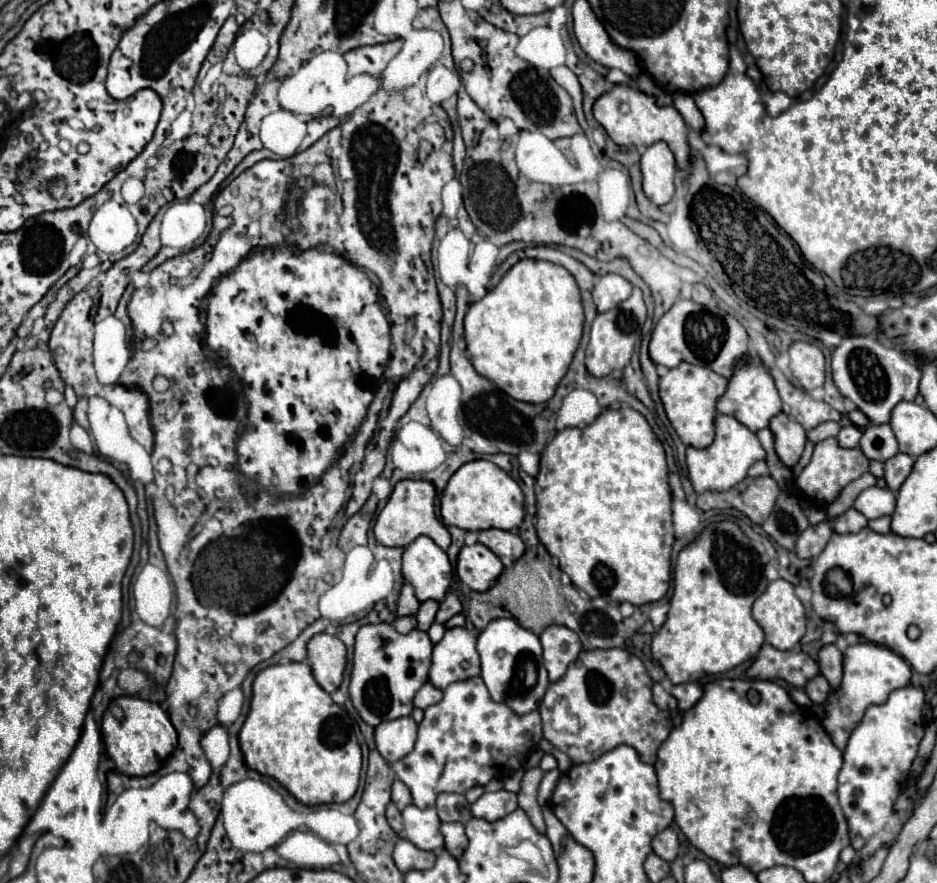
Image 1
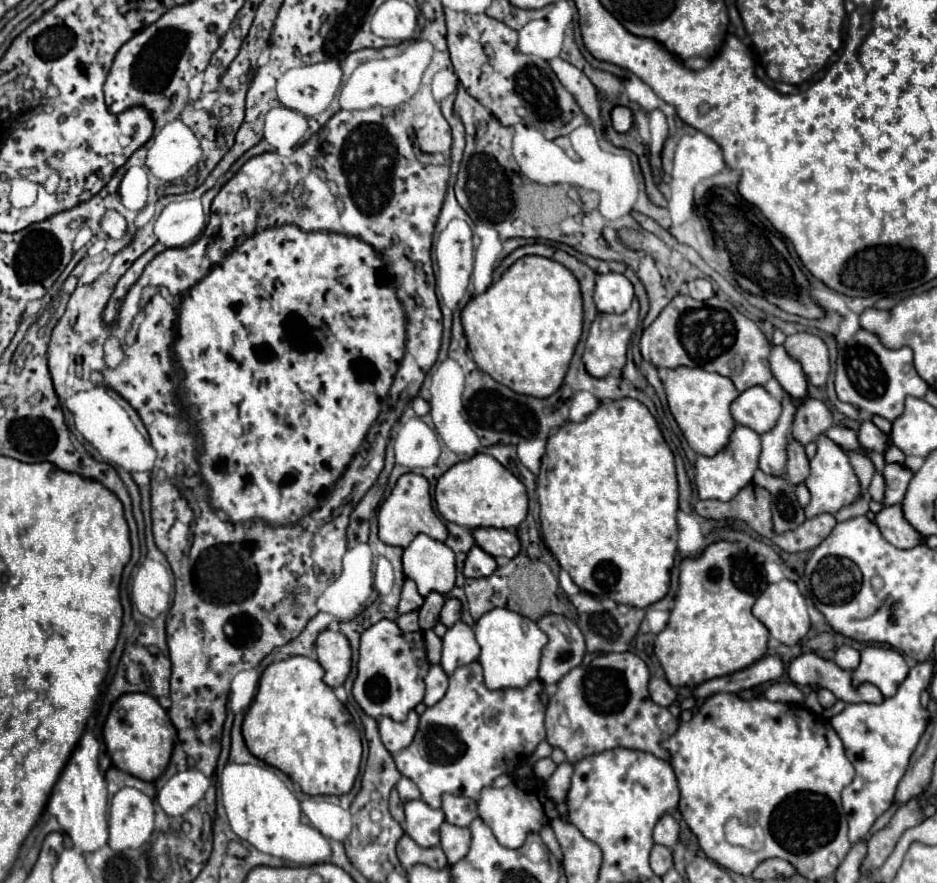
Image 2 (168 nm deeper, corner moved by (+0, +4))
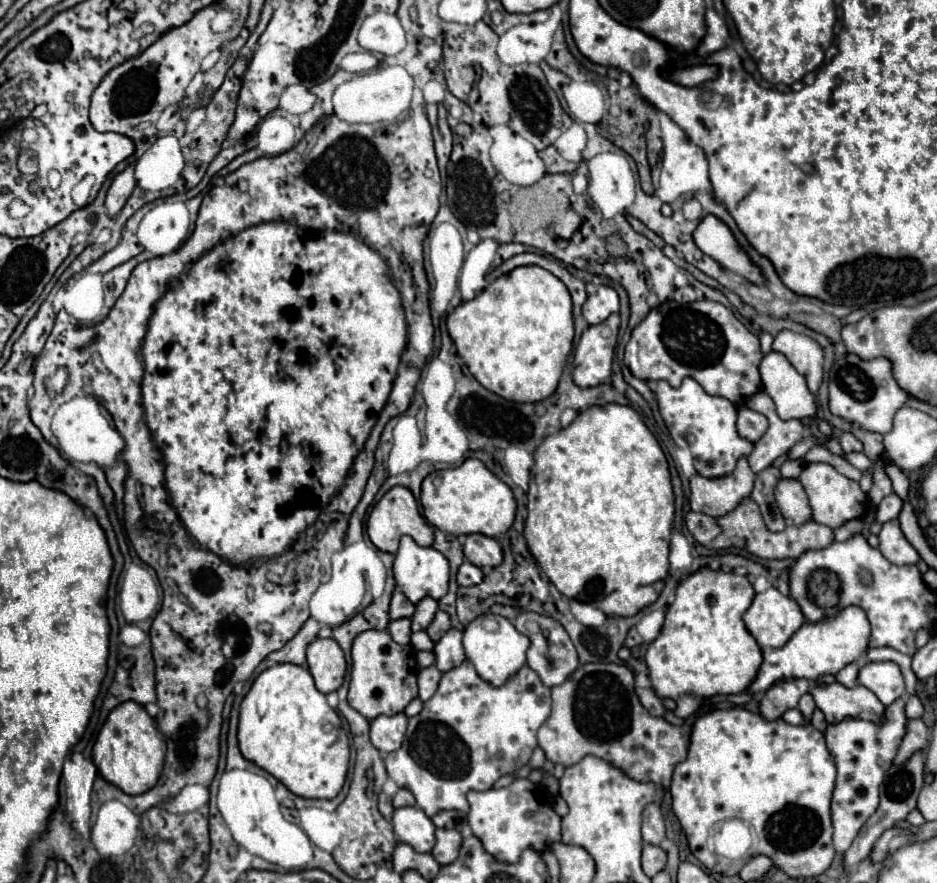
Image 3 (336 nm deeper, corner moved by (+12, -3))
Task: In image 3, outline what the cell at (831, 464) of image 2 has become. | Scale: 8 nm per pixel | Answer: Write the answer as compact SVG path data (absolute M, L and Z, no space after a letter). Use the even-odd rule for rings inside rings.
M811 462L805 464L803 472L799 474L799 482L803 484L807 496L809 496L809 506L811 506L811 518L819 524L825 524L829 528L837 528L847 520L853 518L863 518L865 506L867 506L867 494L859 488L857 482L845 478L839 474L831 464L825 462Z

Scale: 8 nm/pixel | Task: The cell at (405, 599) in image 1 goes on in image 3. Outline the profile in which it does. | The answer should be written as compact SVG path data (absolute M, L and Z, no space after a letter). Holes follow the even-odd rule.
M395 590L395 592L393 592L393 598L391 598L389 618L391 618L391 620L397 620L397 618L409 618L409 616L413 616L413 612L415 612L415 604L409 602L409 600L405 598L403 592Z

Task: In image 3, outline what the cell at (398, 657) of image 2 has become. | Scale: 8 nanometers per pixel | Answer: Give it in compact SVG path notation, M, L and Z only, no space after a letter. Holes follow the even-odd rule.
M387 630L361 632L351 648L351 684L347 702L367 720L381 714L395 716L417 698L417 674L415 674L415 650L413 646L401 646L391 640Z

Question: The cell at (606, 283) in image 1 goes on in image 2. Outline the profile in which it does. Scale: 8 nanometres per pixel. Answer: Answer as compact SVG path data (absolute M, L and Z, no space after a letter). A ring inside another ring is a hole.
M619 273L597 275L595 305L601 313L623 313L633 301L633 285Z

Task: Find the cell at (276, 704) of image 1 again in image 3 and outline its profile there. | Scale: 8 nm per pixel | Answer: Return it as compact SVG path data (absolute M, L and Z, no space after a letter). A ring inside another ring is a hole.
M277 664L273 668L263 670L247 696L241 702L239 710L239 750L241 754L275 776L287 790L301 798L335 798L347 776L347 762L350 759L350 747L347 732L341 728L341 720L337 712L327 704L325 694L321 694L309 670L299 668L297 664Z

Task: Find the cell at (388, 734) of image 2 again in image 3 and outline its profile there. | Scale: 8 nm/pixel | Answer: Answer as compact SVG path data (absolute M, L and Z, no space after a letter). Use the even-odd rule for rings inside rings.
M403 712L399 716L379 716L371 720L371 744L379 752L389 754L401 746L405 730L407 716Z

